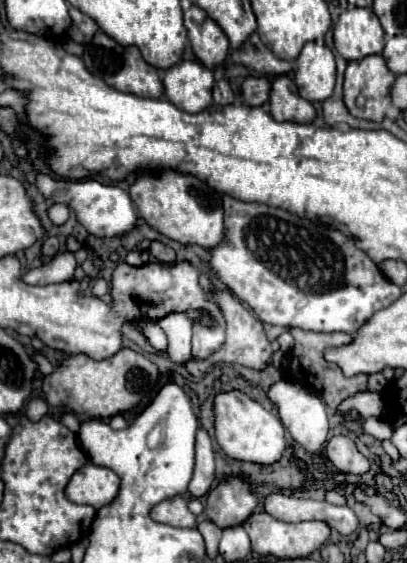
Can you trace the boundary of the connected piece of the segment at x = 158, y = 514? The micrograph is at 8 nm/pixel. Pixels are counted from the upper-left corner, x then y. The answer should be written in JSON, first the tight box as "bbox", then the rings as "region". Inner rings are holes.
{"bbox":[151,496,197,528],"region":[[[175,496],[159,502],[151,510],[151,518],[155,522],[163,522],[179,528],[197,528],[197,516],[193,516],[187,508],[187,500],[183,496]]]}

